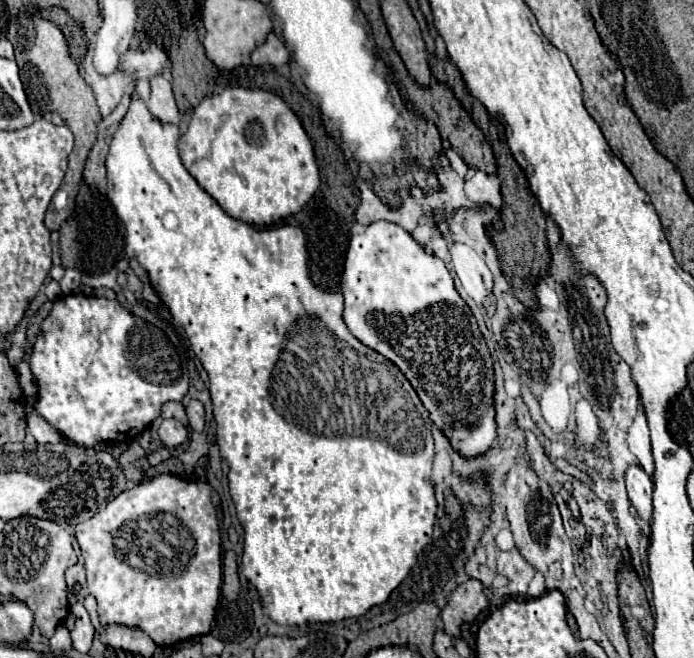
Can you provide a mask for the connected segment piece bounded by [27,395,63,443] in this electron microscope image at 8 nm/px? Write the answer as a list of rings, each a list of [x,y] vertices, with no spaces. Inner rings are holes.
[[[35,395],[27,397],[27,405],[31,407],[29,419],[27,419],[27,429],[35,437],[35,441],[37,443],[61,443],[63,441],[63,435],[37,413],[37,409],[35,409],[37,397]]]

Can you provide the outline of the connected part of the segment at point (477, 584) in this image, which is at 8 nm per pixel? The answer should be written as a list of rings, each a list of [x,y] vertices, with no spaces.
[[[469,579],[463,585],[459,585],[447,607],[441,611],[443,629],[449,637],[459,639],[463,633],[465,623],[473,623],[481,611],[485,611],[491,605],[489,597],[483,593],[483,583],[477,579]]]

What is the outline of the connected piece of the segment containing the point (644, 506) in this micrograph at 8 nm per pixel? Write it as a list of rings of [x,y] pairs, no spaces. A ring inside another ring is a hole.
[[[631,465],[625,473],[625,483],[627,483],[627,493],[631,503],[635,505],[639,517],[643,521],[651,521],[651,477],[643,471],[641,465]]]

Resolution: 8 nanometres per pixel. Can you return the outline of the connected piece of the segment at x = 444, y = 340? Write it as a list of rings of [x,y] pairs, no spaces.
[[[375,221],[349,243],[341,275],[341,291],[345,297],[343,321],[349,331],[361,343],[391,359],[405,373],[423,405],[429,409],[433,423],[449,437],[451,445],[461,455],[469,457],[487,451],[497,437],[493,409],[493,363],[477,321],[473,313],[469,319],[469,307],[455,291],[453,277],[445,263],[435,255],[425,253],[425,249],[399,225]]]

